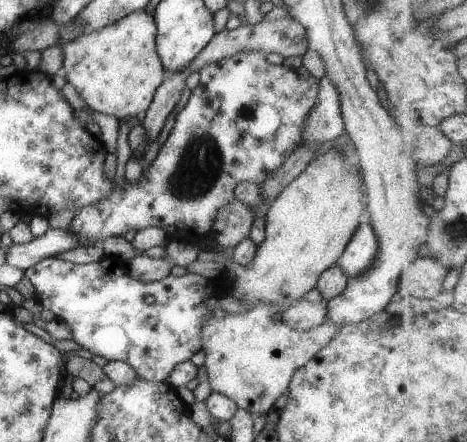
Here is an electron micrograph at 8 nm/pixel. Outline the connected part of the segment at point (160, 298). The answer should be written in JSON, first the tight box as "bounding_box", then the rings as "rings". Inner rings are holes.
{"bounding_box":[23,255,229,383],"rings":[[[105,255],[96,262],[74,265],[56,257],[47,257],[36,262],[23,271],[24,277],[33,285],[33,298],[42,308],[53,312],[55,320],[64,322],[71,330],[71,339],[79,348],[89,350],[94,355],[102,356],[108,361],[126,362],[140,379],[158,383],[165,381],[171,369],[187,360],[200,349],[200,328],[211,311],[203,301],[217,298],[228,290],[229,282],[209,280],[195,273],[185,273],[145,283],[128,275],[127,264],[119,257]],[[150,294],[154,300],[146,304],[143,296]]]}

